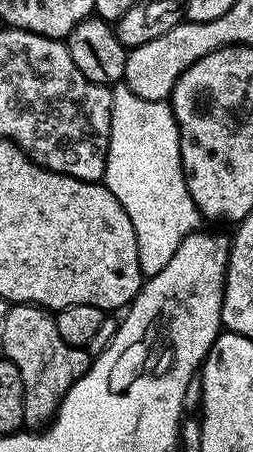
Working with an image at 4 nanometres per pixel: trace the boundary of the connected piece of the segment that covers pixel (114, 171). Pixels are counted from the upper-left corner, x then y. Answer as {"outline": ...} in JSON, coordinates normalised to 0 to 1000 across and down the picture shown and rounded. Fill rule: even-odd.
{"outline":[[[490,186],[443,192],[439,292],[415,356],[407,409],[470,442],[486,469],[518,478],[534,531],[549,540],[561,608],[625,606],[660,593],[676,566],[747,518],[783,515],[802,485],[755,425],[739,425],[715,369],[708,283],[664,223],[617,226],[534,212]]]}

